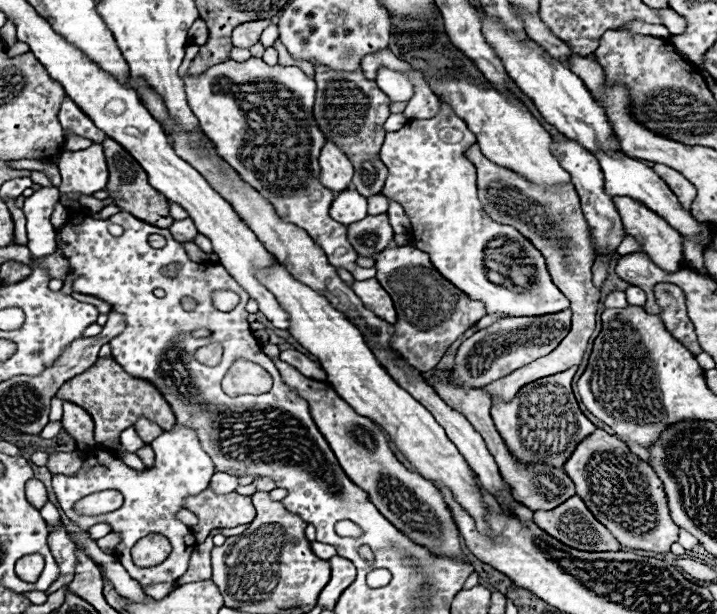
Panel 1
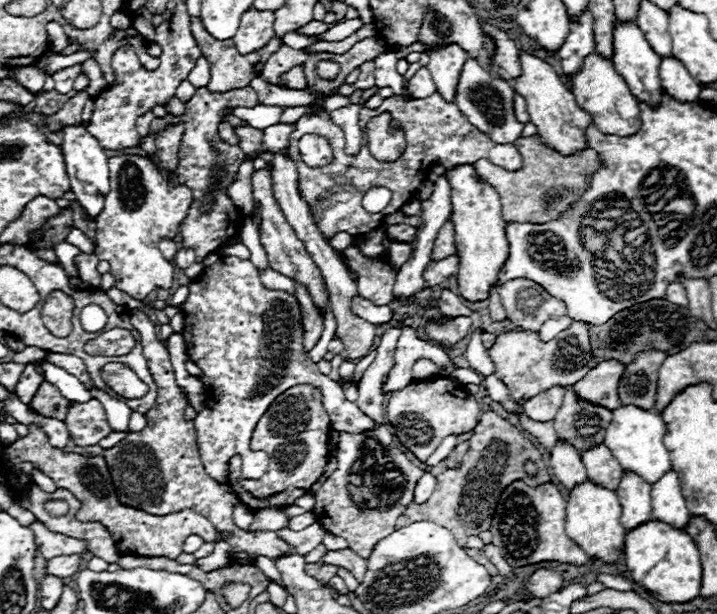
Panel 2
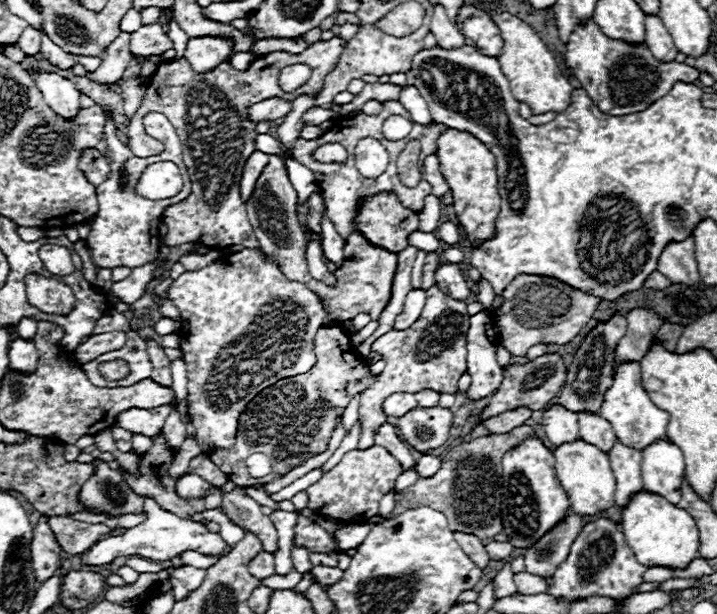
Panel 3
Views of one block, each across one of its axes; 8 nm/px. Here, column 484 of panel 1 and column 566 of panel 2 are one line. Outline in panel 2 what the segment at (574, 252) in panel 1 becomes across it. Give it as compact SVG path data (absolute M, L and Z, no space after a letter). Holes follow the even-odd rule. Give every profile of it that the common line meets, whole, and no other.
M536 136L518 138L514 146L524 158L524 166L518 172L506 172L504 168L498 168L488 160L478 160L472 164L476 176L494 186L496 192L500 194L502 218L506 222L546 224L560 218L566 210L570 210L574 202L580 200L584 190L588 188L588 182L592 180L592 174L602 166L598 160L598 152L594 152L592 148L588 148L582 154L560 156L558 152L542 146Z

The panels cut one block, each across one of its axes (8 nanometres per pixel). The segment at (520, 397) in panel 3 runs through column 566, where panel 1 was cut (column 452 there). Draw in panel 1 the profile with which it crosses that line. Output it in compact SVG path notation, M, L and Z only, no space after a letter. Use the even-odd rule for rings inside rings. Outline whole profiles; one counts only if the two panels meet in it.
M562 310L558 314L544 316L524 316L524 318L500 318L484 330L478 330L474 336L462 342L454 362L456 384L464 384L470 388L482 388L500 380L502 376L512 374L516 368L530 364L552 352L568 334L570 328L570 310Z

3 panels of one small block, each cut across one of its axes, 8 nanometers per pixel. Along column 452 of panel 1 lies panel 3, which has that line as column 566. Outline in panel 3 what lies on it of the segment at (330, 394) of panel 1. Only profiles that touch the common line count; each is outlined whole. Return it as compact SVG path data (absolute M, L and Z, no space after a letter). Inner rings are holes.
M570 512L562 524L552 528L534 548L526 550L526 572L536 576L552 576L556 568L566 560L572 542L582 530L582 516Z

